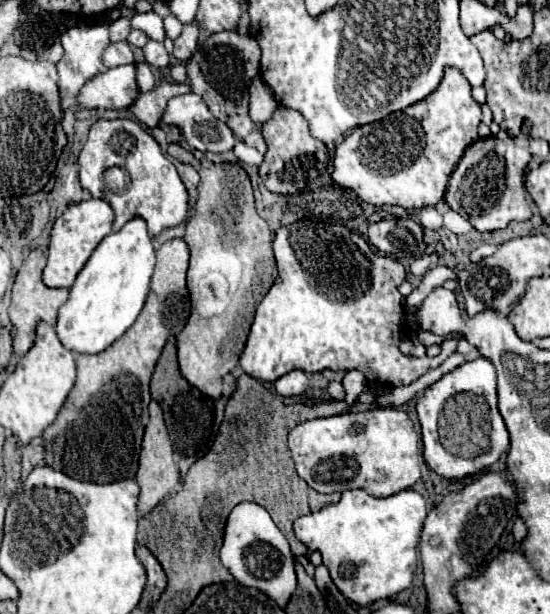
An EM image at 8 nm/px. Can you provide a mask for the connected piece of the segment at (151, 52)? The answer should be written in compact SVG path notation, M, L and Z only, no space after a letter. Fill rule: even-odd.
M149 40L149 42L143 46L143 54L145 54L147 62L149 62L151 66L159 68L159 70L161 70L161 68L167 68L167 64L169 64L169 54L167 54L165 46L159 44L159 42L155 42L155 40Z

